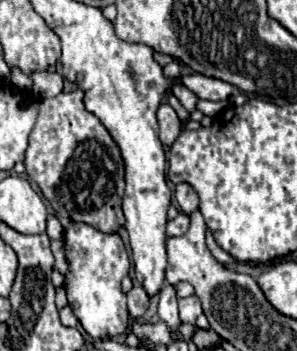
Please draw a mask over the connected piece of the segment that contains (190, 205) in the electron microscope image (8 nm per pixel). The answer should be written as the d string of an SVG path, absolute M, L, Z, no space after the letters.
M188 182L176 184L174 196L176 196L176 202L180 204L180 208L182 208L186 214L192 214L192 212L198 208L198 194L196 194L196 190L194 190Z

